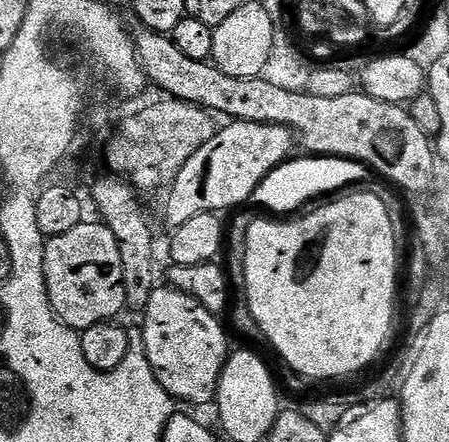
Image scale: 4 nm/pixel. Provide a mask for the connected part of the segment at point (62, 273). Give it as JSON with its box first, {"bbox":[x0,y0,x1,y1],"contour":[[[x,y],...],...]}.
{"bbox":[45,220,126,332],"contour":[[[82,220],[71,232],[48,239],[45,244],[45,283],[49,299],[61,321],[78,332],[91,328],[91,324],[108,322],[118,317],[120,310],[126,309],[123,288],[123,256],[119,256],[119,244],[109,227],[100,221]]]}

